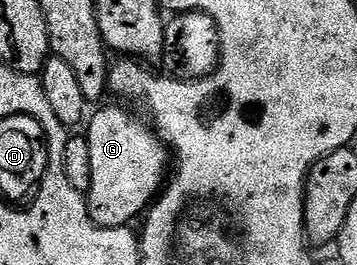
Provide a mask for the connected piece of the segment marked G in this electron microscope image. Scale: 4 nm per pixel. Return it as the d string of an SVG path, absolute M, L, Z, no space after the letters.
M101 106L99 108L101 111L96 116L93 114L86 123L86 128L88 127L86 138L90 145L90 181L92 182L92 188L86 192L88 212L98 227L126 227L133 222L131 219L139 220L155 203L156 196L160 194L170 171L170 151L155 130L143 118L135 119L131 115L133 114L131 110L123 106L120 106L121 108L103 107Z

